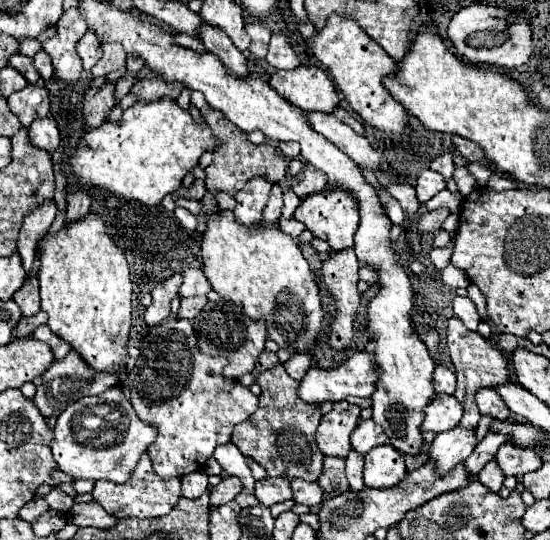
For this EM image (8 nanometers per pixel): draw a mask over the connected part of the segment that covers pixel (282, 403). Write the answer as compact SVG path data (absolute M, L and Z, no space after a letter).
M274 366L256 378L262 388L260 406L252 418L238 424L232 434L232 442L240 448L246 458L252 458L262 468L266 468L268 476L280 476L286 480L302 478L306 482L316 482L322 474L324 454L316 446L314 434L322 418L322 410L316 404L302 402L298 398L300 382L290 378L284 366Z

